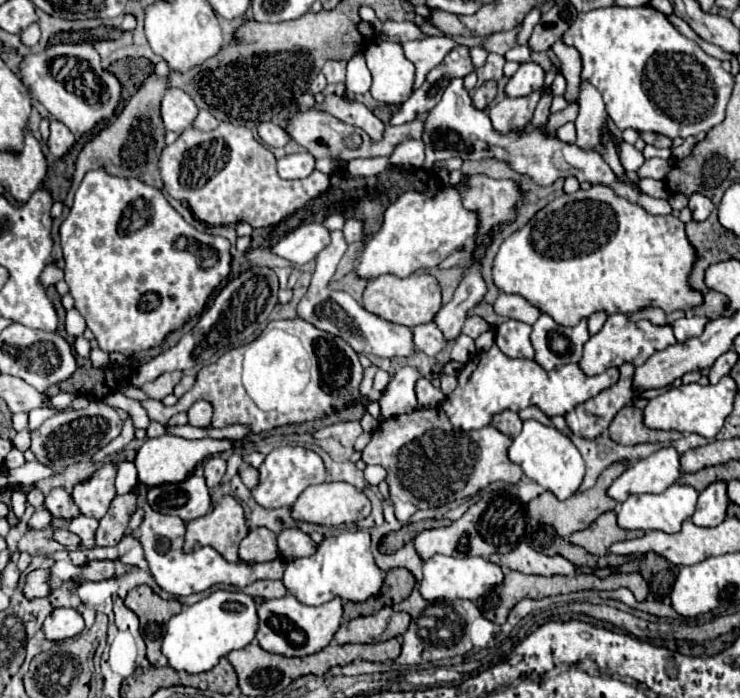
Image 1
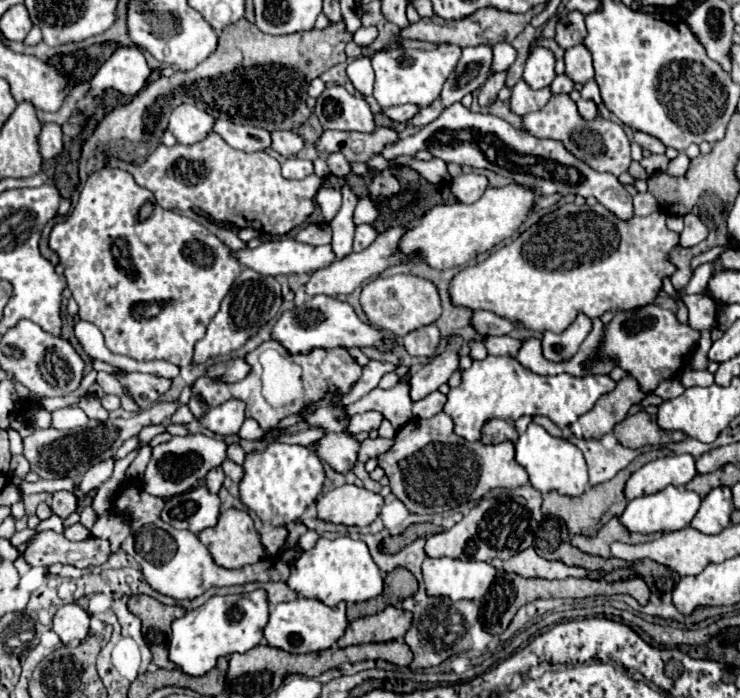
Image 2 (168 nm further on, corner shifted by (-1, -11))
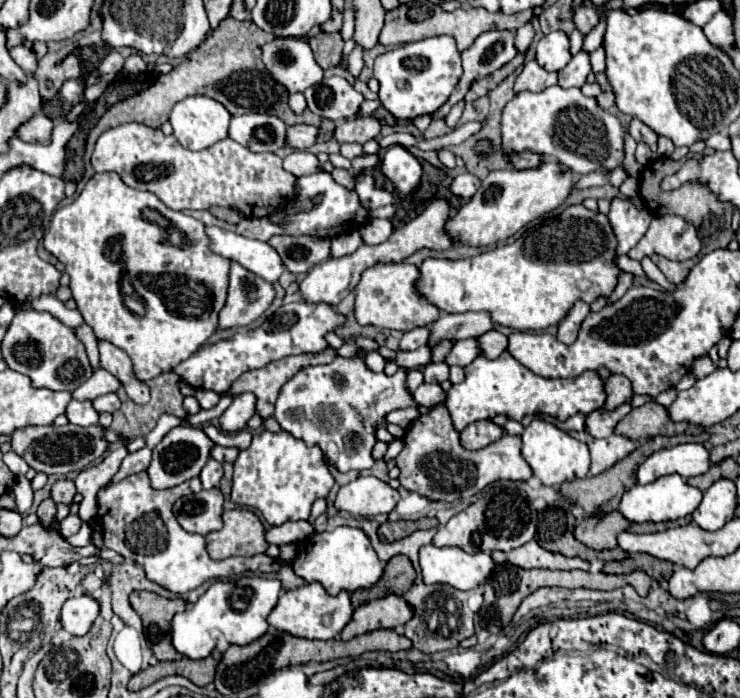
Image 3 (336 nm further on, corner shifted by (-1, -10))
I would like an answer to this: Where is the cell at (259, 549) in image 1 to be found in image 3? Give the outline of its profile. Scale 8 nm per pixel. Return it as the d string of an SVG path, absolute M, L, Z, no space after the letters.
M288 521L284 525L278 525L266 531L266 541L272 545L300 543L308 539L312 533L314 533L314 525L310 521Z

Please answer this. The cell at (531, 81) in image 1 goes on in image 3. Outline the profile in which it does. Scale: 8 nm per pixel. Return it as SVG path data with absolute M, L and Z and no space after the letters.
M552 31L540 39L536 49L536 61L546 71L560 71L570 59L570 39L564 31Z

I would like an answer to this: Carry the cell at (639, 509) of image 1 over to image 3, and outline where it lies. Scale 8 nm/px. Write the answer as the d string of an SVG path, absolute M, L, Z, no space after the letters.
M672 473L672 475L658 477L654 483L648 485L640 485L640 483L632 485L624 493L618 511L632 523L644 523L644 521L660 523L660 521L674 521L690 515L700 505L700 501L702 501L702 491L688 485L678 473Z

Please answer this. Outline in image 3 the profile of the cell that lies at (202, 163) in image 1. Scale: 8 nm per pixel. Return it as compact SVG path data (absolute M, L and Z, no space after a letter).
M124 123L104 131L98 137L92 153L92 167L96 173L118 173L128 187L154 193L166 207L174 211L208 209L212 205L222 205L238 209L244 217L268 217L276 207L294 197L296 183L296 177L284 171L282 159L274 153L252 153L246 147L240 147L230 137L204 151L190 151L182 147L174 135L164 135L160 129L152 129L142 123Z

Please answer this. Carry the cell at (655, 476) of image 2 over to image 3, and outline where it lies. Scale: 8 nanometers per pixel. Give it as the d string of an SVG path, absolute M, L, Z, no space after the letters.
M682 443L652 453L638 469L638 483L652 483L660 475L678 473L684 479L710 469L710 451L702 443Z

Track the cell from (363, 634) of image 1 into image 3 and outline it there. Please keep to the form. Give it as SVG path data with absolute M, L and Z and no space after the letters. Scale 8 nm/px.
M386 595L384 599L374 599L364 605L360 605L350 623L342 629L340 639L348 641L356 635L362 635L364 631L374 631L380 627L398 627L404 625L408 619L412 619L414 611L412 607L398 595Z

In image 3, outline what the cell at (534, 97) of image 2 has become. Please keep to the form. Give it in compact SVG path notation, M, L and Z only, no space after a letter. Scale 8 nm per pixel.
M528 61L522 69L522 73L516 77L514 91L516 93L520 93L520 91L542 91L544 87L550 87L556 83L558 83L558 73L546 71L536 61Z

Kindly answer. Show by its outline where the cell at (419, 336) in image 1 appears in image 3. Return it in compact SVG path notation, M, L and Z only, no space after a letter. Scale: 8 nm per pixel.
M418 327L418 329L406 331L404 337L398 343L398 349L400 351L414 351L414 349L418 349L418 347L428 343L428 335L430 335L428 327Z

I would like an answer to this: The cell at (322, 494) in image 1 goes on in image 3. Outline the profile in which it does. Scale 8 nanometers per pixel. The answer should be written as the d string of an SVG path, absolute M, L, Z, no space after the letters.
M374 475L358 477L348 485L340 487L334 505L354 517L376 517L380 513L390 513L400 501L398 489L380 481Z

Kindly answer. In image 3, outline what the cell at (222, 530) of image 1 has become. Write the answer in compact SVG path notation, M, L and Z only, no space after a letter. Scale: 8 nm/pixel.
M248 509L224 511L224 527L206 535L206 547L212 559L226 559L232 555L252 557L266 553L264 525Z

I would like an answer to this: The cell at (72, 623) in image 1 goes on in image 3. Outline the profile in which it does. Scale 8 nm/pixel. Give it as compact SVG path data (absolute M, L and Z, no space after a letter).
M80 595L80 597L70 597L64 607L62 607L62 627L70 635L86 635L94 623L94 619L100 613L100 605L94 597L90 595Z

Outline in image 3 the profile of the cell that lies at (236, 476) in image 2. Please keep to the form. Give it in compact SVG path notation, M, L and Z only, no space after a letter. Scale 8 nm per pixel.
M214 445L212 449L210 449L210 457L212 459L216 459L216 461L220 461L220 463L224 463L224 461L234 461L236 457L238 457L238 449L236 447L220 447L220 445Z

